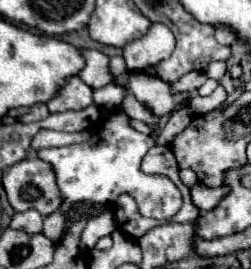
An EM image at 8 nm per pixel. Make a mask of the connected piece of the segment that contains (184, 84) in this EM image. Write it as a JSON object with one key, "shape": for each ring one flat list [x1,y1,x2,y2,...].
{"shape":[[186,73,186,77,180,77,178,81,174,81,174,85,170,85,170,89,174,89,174,93,192,93,192,91,198,91,204,81,206,81,206,73]]}

